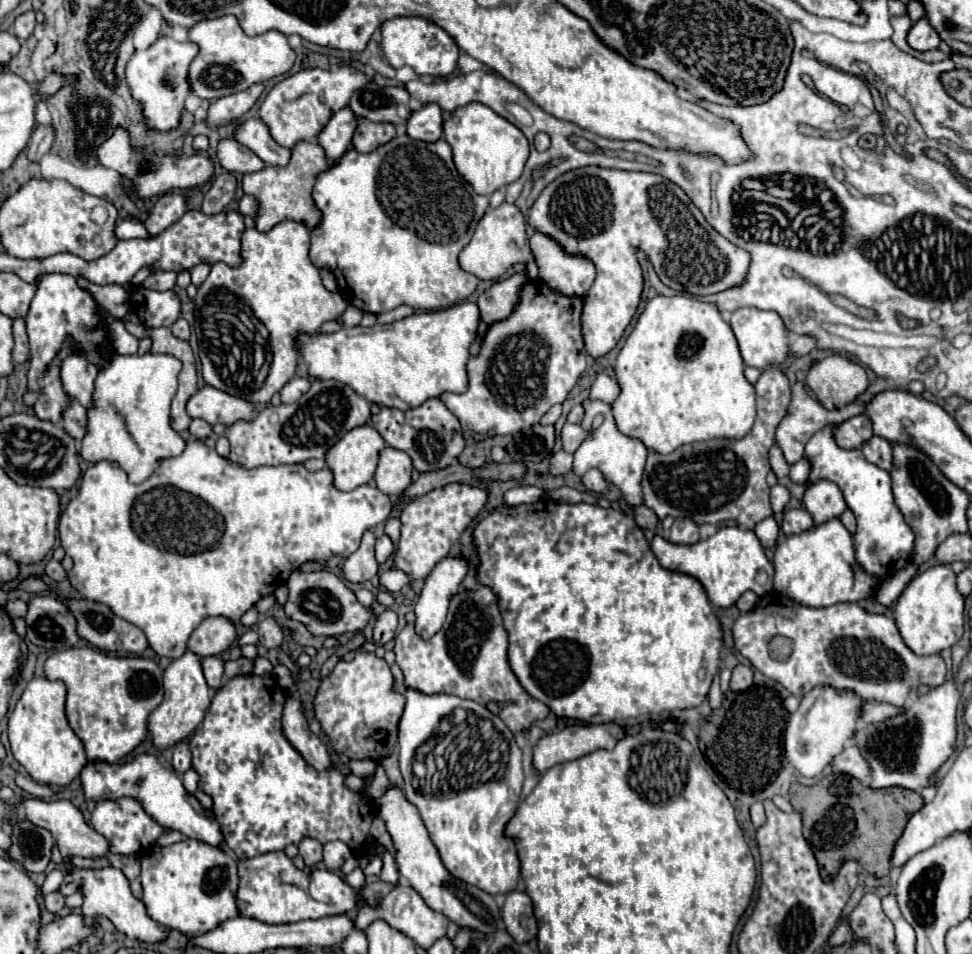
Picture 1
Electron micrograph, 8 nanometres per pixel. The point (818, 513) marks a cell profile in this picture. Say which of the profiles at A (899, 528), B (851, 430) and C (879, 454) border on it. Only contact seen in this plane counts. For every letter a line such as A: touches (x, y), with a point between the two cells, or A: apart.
A: touches (836, 485)
B: apart
C: apart

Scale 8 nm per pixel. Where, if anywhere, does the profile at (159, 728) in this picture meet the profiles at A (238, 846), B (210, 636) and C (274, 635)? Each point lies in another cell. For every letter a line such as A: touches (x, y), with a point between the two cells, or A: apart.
A: touches (203, 717)
B: touches (195, 653)
C: apart

